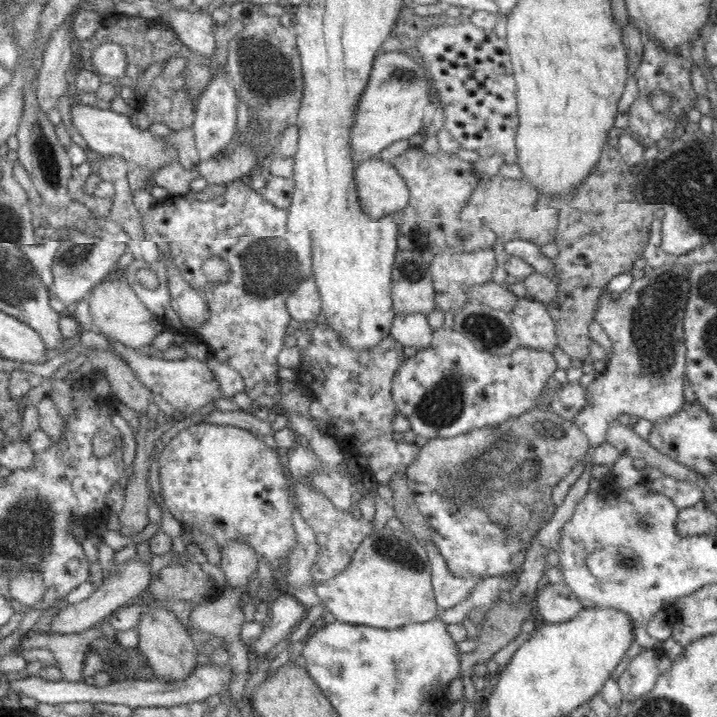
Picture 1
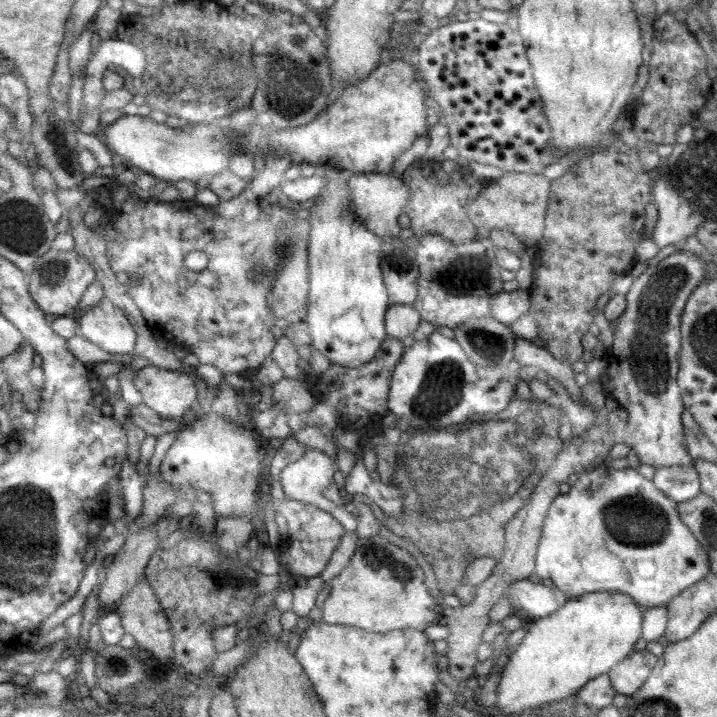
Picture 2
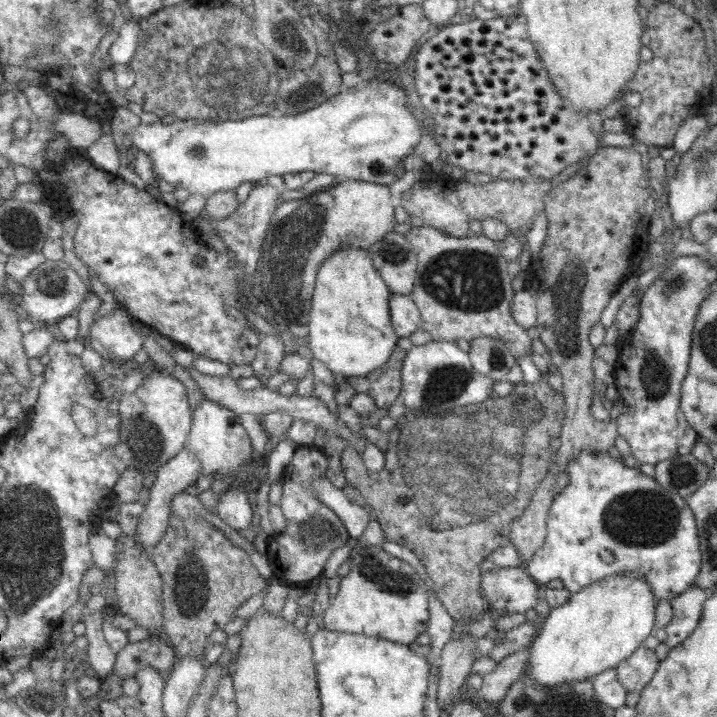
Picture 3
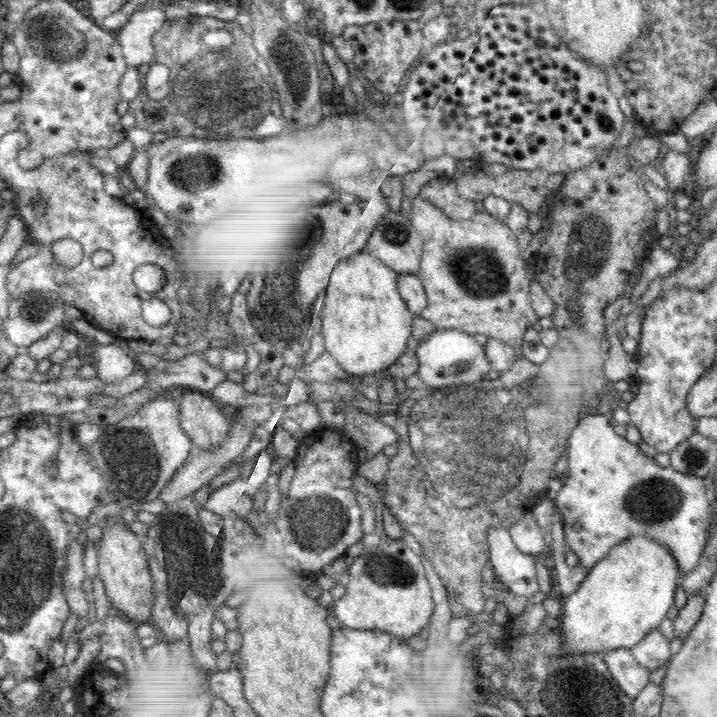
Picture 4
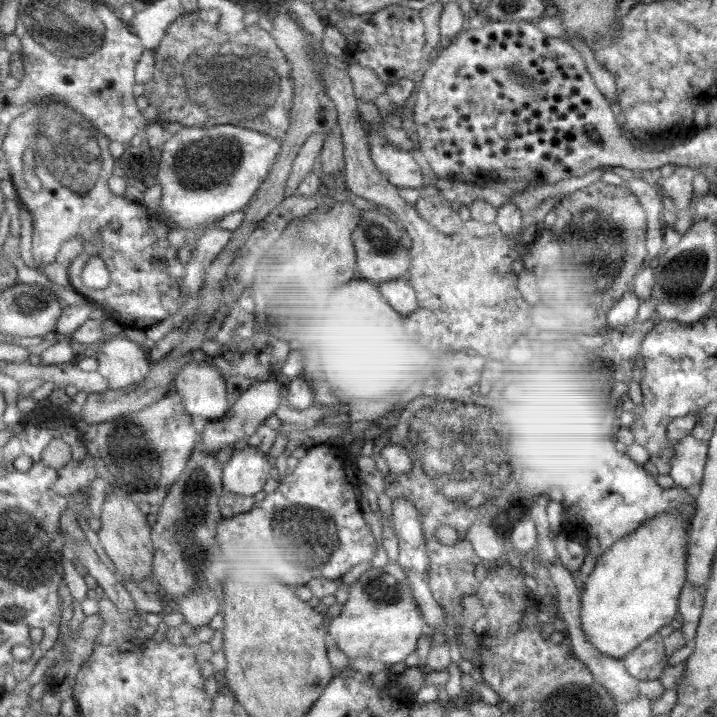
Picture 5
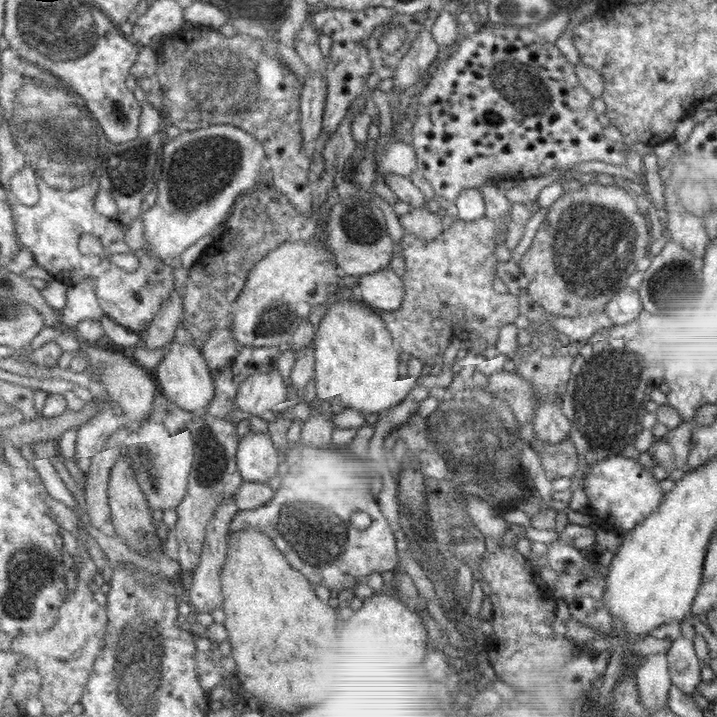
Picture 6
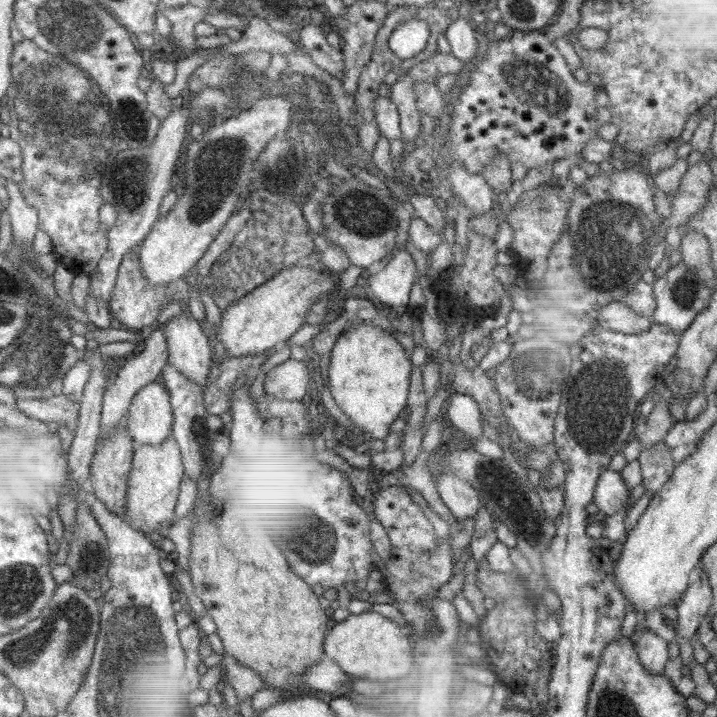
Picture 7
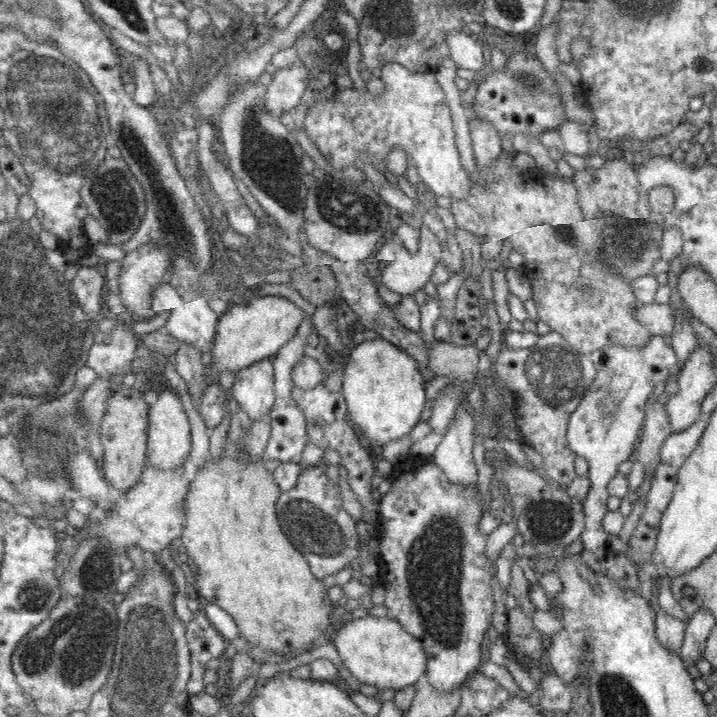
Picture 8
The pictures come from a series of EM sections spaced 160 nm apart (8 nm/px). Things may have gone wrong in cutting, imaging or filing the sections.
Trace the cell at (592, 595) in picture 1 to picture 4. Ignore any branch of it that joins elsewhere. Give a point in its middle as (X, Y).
(612, 492)

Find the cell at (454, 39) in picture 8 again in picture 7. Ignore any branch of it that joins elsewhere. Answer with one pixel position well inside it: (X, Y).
(460, 36)

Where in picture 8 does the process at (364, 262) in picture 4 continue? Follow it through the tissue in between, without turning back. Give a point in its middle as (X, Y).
(384, 392)

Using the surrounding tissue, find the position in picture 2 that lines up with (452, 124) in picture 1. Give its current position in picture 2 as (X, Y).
(464, 124)

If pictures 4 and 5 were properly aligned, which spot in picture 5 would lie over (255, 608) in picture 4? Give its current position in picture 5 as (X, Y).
(248, 622)

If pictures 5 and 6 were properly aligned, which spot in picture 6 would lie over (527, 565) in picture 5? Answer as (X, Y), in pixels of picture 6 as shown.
(537, 563)

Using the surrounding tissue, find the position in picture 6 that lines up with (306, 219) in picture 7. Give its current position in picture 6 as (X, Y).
(296, 221)

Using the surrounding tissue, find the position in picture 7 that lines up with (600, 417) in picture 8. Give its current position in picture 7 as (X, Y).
(590, 419)

